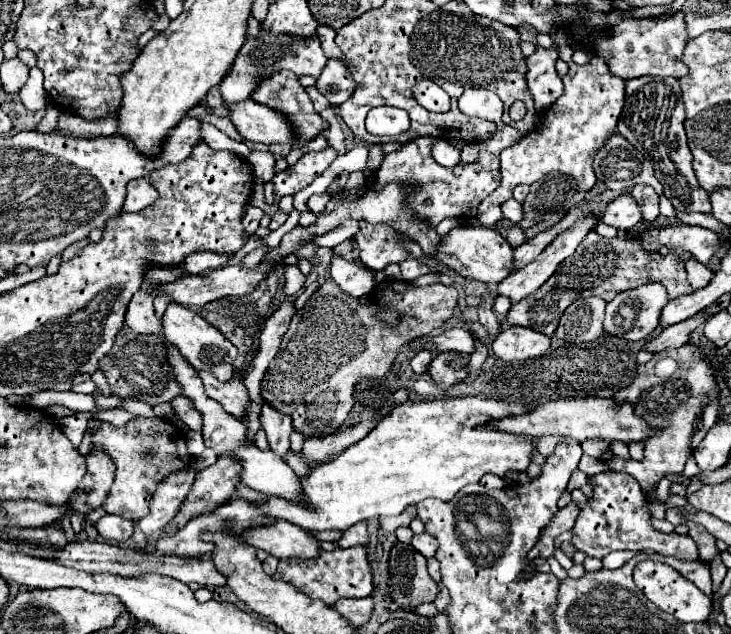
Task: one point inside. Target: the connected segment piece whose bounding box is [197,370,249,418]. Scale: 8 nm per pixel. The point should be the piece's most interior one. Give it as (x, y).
(232, 395)

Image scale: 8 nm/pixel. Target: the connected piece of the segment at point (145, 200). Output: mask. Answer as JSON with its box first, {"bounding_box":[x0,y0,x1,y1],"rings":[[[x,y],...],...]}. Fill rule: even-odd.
{"bounding_box":[123,178,159,212],"rings":[[[137,178],[137,180],[131,180],[127,184],[127,198],[125,198],[125,204],[123,204],[123,210],[125,212],[139,212],[147,206],[151,206],[153,202],[157,202],[159,194],[157,190],[151,186],[149,178]]]}

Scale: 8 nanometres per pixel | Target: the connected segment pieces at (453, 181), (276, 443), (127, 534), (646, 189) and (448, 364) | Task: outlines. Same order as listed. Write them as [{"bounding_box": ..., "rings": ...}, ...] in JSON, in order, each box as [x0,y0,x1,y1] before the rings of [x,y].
[{"bounding_box":[369,122,521,228],"rings":[[[499,122],[495,134],[487,138],[487,142],[479,142],[479,160],[473,164],[459,162],[457,166],[441,166],[435,162],[431,148],[435,138],[419,138],[413,142],[407,142],[399,152],[387,154],[381,168],[375,172],[375,178],[369,180],[369,188],[383,190],[389,182],[399,182],[399,186],[419,186],[419,190],[411,192],[411,210],[419,214],[419,218],[427,218],[431,226],[437,228],[437,224],[445,218],[463,218],[463,216],[475,216],[479,204],[499,186],[501,172],[499,172],[499,154],[503,148],[519,142],[521,134],[509,124]]]},{"bounding_box":[259,404,293,458],"rings":[[[263,404],[259,420],[263,424],[263,430],[267,432],[267,440],[271,444],[271,450],[283,458],[283,454],[289,450],[289,436],[293,432],[291,418],[287,414],[281,414],[273,406]]]},{"bounding_box":[95,514,133,542],"rings":[[[105,514],[99,522],[95,522],[95,528],[97,532],[105,538],[105,540],[111,540],[111,542],[123,542],[127,538],[131,538],[133,534],[133,522],[131,520],[125,520],[125,518],[119,518],[119,516],[111,516],[111,514]]]},{"bounding_box":[629,186,659,224],"rings":[[[635,186],[629,190],[629,194],[635,198],[635,202],[641,208],[641,222],[651,224],[659,216],[659,196],[651,186]]]},{"bounding_box":[429,352,469,388],"rings":[[[441,352],[431,360],[429,374],[441,388],[447,388],[461,382],[469,374],[469,370],[465,358],[459,352]]]}]

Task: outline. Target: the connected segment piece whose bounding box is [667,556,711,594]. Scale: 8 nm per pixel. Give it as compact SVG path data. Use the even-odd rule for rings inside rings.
M667 556L667 564L671 568L675 568L681 576L685 576L687 580L691 580L699 590L711 594L711 572L709 572L709 564L707 562L703 562L703 560L683 562L679 558Z

